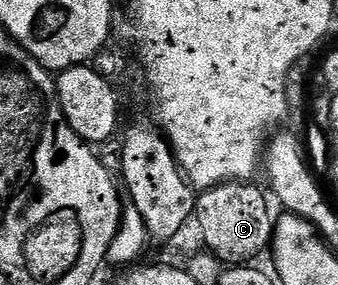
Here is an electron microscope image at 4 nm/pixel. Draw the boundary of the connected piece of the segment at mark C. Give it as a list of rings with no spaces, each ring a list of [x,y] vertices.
[[[250,181],[223,182],[202,191],[195,200],[194,225],[199,225],[206,253],[211,254],[221,264],[239,268],[251,264],[255,257],[272,245],[273,222],[269,218],[267,204],[269,198]]]

